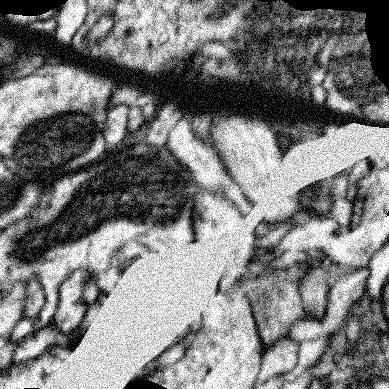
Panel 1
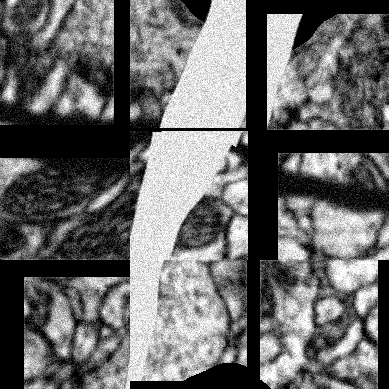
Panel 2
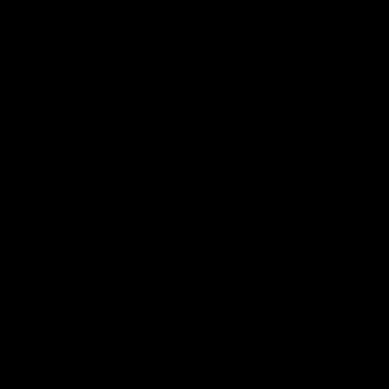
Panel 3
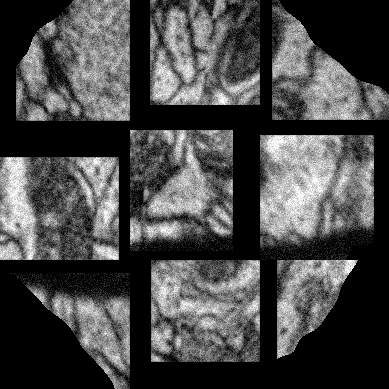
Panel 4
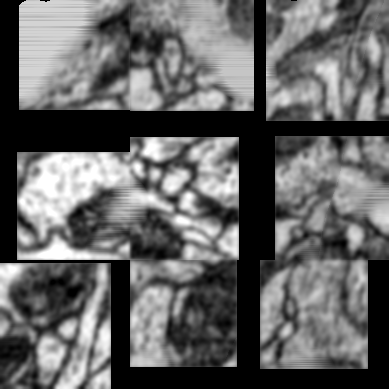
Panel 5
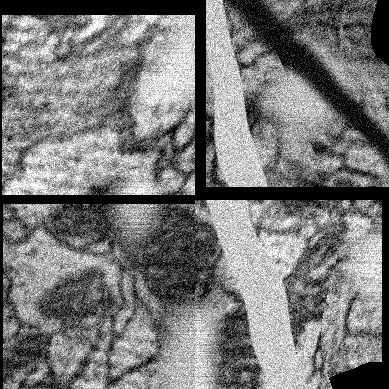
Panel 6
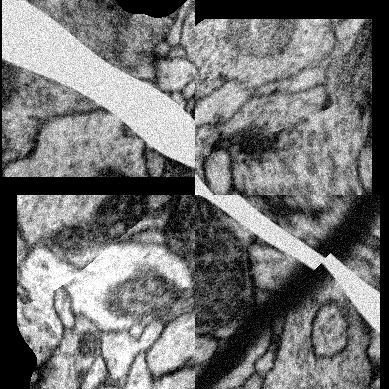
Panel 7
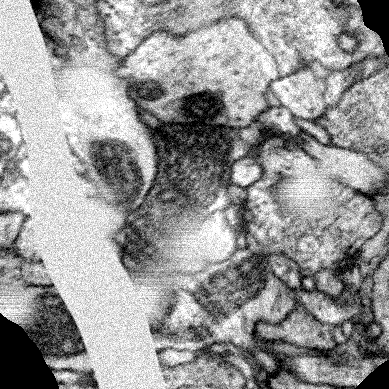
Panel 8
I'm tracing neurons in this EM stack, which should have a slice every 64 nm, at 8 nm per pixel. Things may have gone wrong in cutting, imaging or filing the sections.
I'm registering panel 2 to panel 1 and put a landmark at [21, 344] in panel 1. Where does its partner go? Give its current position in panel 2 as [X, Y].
[31, 383]

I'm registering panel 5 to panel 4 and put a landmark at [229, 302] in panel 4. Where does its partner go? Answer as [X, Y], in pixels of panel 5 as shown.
[323, 74]

